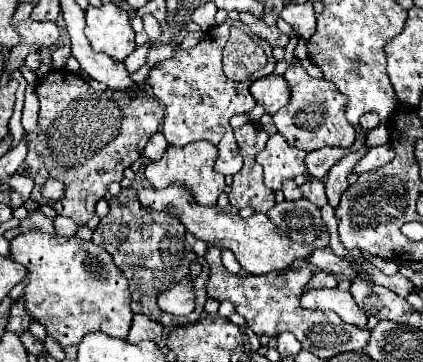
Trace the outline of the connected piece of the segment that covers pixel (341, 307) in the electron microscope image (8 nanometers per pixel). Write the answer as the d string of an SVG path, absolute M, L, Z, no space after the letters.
M339 288L309 290L301 296L301 306L309 308L309 310L333 310L347 324L353 324L359 328L367 326L365 312L355 304L355 300L349 292L343 292Z

